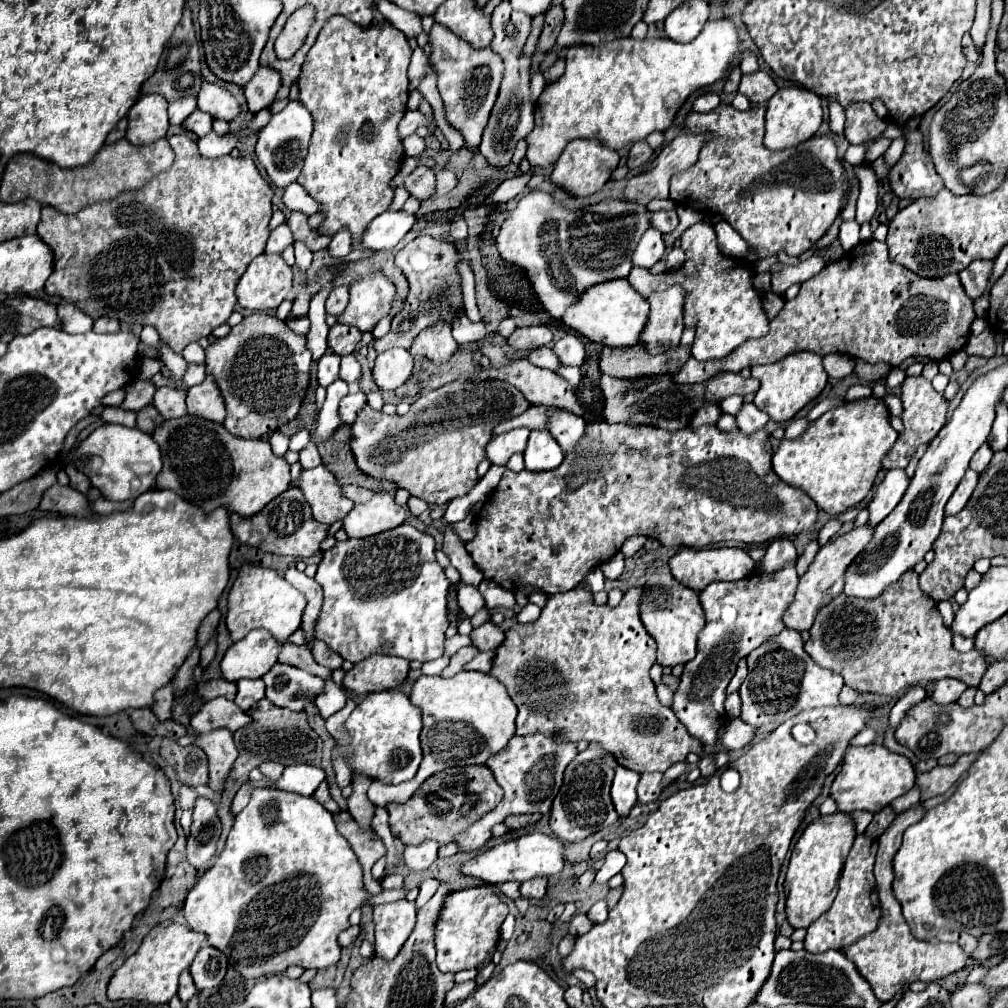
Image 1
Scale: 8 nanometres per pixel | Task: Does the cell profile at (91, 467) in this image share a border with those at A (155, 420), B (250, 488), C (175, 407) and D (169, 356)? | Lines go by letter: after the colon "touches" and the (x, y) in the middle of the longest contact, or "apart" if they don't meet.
A: touches (143, 430)
B: touches (161, 458)
C: apart
D: apart

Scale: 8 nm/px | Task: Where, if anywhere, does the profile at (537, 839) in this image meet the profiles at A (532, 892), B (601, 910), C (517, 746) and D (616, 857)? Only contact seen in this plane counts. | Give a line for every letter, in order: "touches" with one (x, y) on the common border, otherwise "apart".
A: touches (534, 877)
B: apart
C: touches (477, 852)
D: apart

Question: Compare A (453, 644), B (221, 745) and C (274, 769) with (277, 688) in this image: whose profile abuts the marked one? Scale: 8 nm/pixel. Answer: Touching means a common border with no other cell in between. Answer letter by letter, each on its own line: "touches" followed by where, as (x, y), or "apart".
A: apart
B: apart
C: apart

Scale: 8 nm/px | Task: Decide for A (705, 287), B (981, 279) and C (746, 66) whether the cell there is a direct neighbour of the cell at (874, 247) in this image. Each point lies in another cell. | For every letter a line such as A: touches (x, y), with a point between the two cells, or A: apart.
A: touches (734, 349)
B: touches (963, 288)
C: apart

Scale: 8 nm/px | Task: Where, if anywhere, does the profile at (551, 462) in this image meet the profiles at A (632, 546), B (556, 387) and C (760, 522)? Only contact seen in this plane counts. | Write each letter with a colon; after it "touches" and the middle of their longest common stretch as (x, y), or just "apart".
A: apart
B: apart
C: touches (546, 469)

